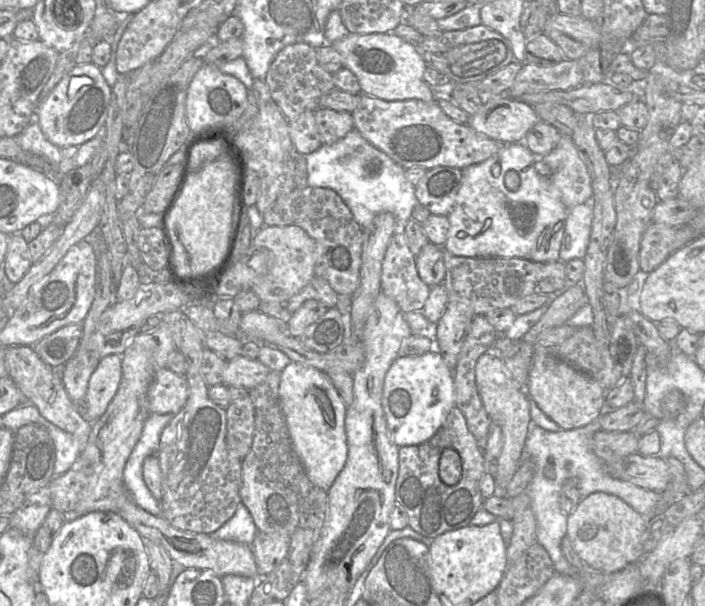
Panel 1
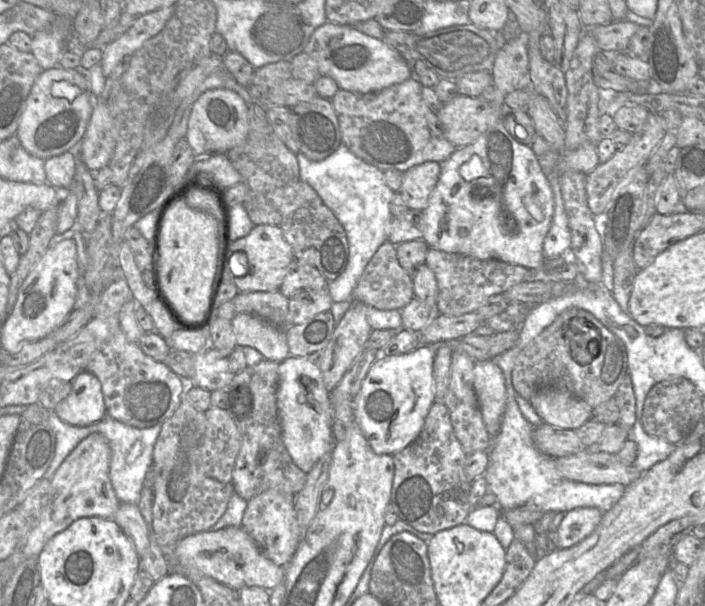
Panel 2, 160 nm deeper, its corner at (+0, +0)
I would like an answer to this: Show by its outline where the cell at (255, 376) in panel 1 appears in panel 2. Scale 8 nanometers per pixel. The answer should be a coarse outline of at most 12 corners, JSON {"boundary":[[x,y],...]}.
{"boundary":[[215,349],[195,353],[191,384],[210,392],[235,374]]}

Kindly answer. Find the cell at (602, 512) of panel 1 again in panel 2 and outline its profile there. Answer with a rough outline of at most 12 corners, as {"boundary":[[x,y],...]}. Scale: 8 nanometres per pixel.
{"boundary":[[568,511],[556,531],[555,547],[578,544],[596,529],[602,511]]}

